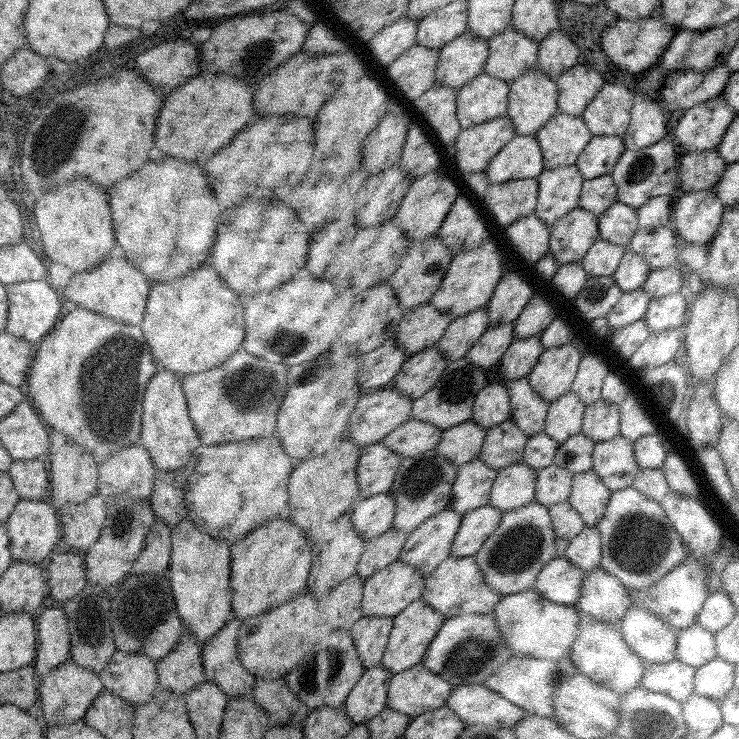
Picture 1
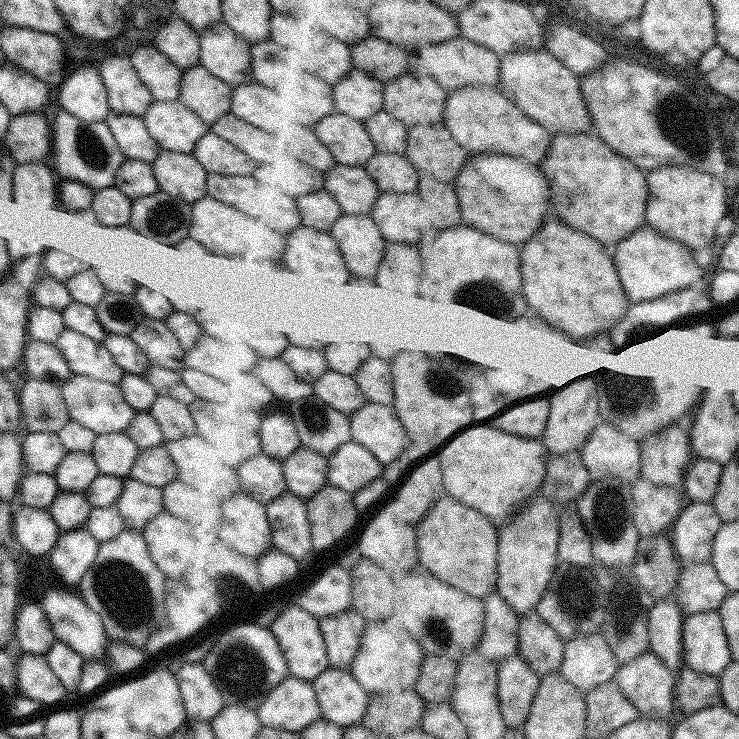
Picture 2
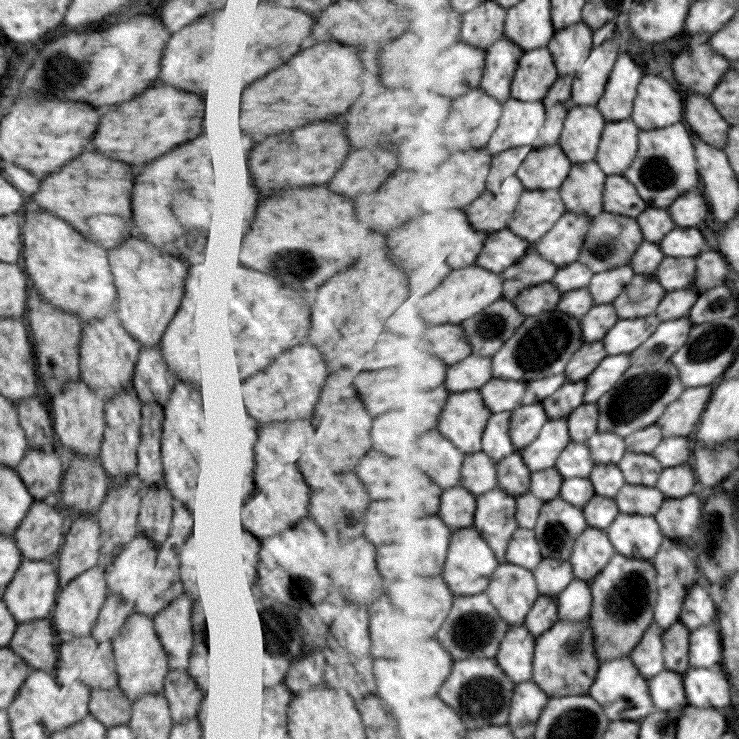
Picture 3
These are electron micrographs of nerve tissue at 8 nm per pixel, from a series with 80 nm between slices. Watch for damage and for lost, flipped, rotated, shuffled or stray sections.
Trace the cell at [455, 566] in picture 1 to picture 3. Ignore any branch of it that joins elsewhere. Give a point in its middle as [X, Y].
[475, 629]

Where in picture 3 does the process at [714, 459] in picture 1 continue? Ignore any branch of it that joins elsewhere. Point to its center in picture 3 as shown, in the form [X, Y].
[724, 417]

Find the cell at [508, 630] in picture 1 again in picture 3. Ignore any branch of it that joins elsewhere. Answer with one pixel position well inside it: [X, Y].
[514, 655]

